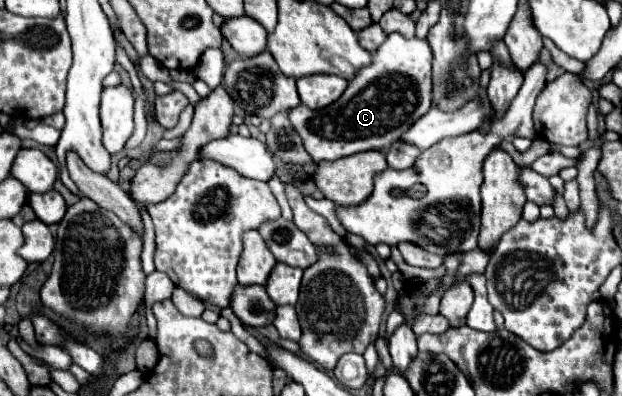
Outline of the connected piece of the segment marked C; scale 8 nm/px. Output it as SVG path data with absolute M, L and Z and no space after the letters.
M390 33L386 43L372 55L372 63L350 81L344 95L320 111L298 105L288 111L292 127L298 131L312 159L338 159L360 151L386 149L398 141L432 105L432 49L426 39L406 39Z

